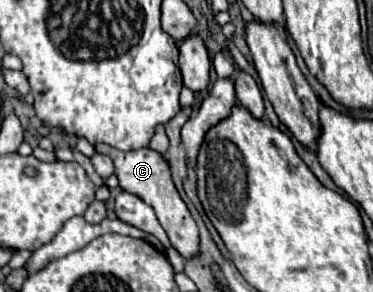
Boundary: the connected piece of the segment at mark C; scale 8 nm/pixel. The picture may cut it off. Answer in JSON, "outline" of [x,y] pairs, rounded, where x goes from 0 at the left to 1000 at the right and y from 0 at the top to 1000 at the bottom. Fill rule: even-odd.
{"outline":[[[260,497],[255,510],[303,545],[308,592],[319,606],[324,647],[373,668],[394,702],[405,702],[416,716],[426,764],[437,771],[442,798],[458,818],[458,839],[485,866],[485,880],[491,887],[534,880],[534,784],[528,784],[528,764],[517,757],[501,702],[480,675],[442,545],[421,517],[405,517],[399,503],[362,510],[362,517],[319,517],[319,510],[303,510],[292,497]]]}

